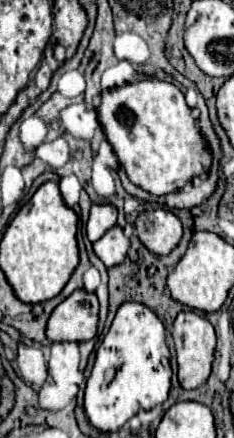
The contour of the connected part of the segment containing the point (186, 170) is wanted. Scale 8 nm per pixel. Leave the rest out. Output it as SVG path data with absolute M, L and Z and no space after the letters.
M145 79L109 89L101 93L97 115L131 183L153 195L167 195L183 189L191 179L211 169L213 153L207 147L207 139L197 127L197 119L193 119L185 95L171 83Z

